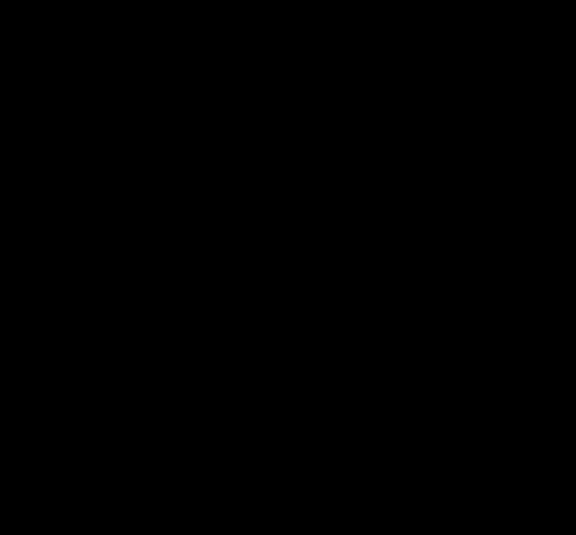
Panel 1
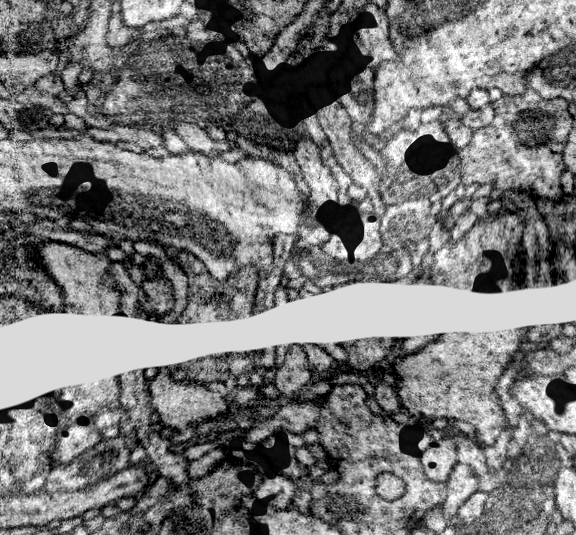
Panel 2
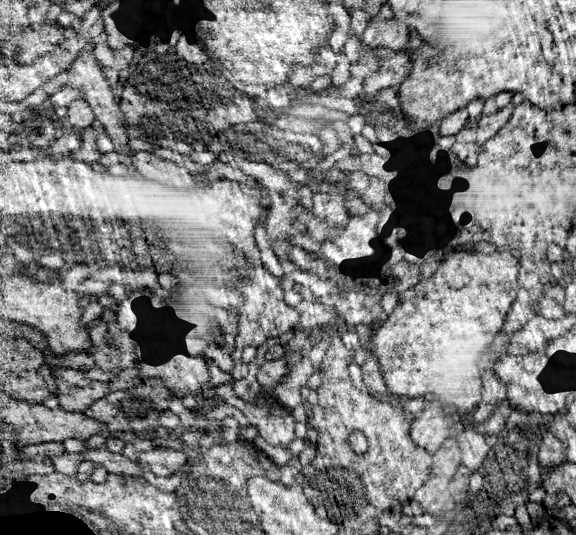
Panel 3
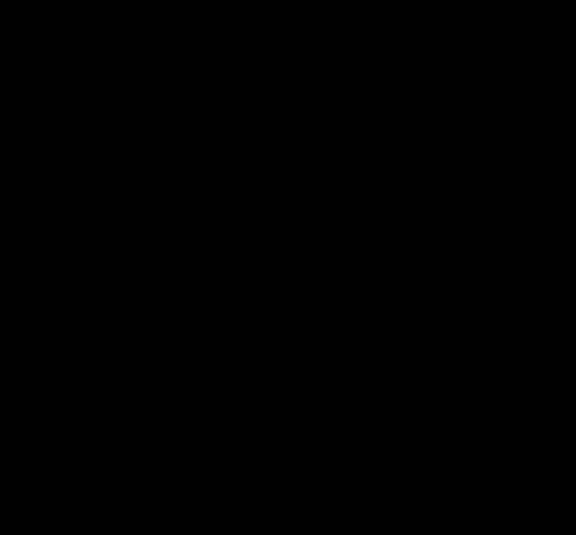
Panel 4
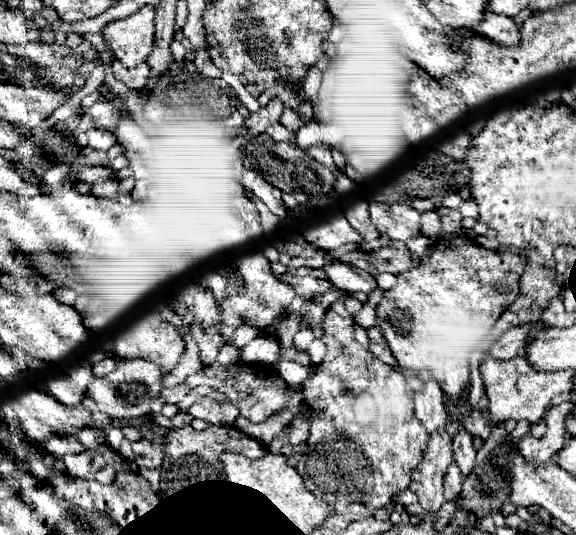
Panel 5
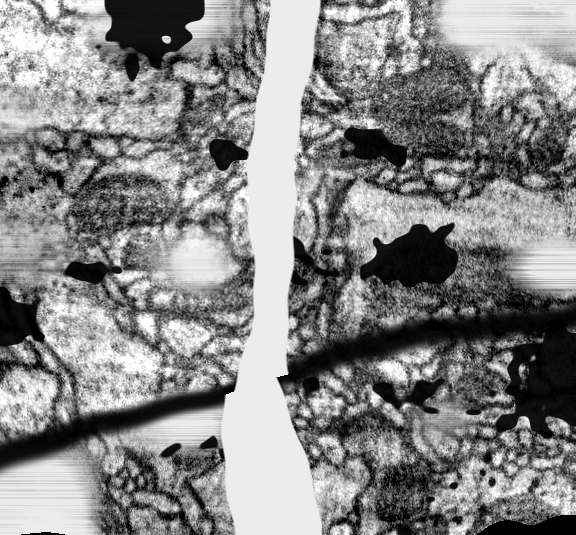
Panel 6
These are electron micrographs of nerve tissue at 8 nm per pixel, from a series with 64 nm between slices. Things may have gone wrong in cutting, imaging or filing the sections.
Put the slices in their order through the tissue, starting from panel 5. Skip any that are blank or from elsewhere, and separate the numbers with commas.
5, 3, 6, 2

